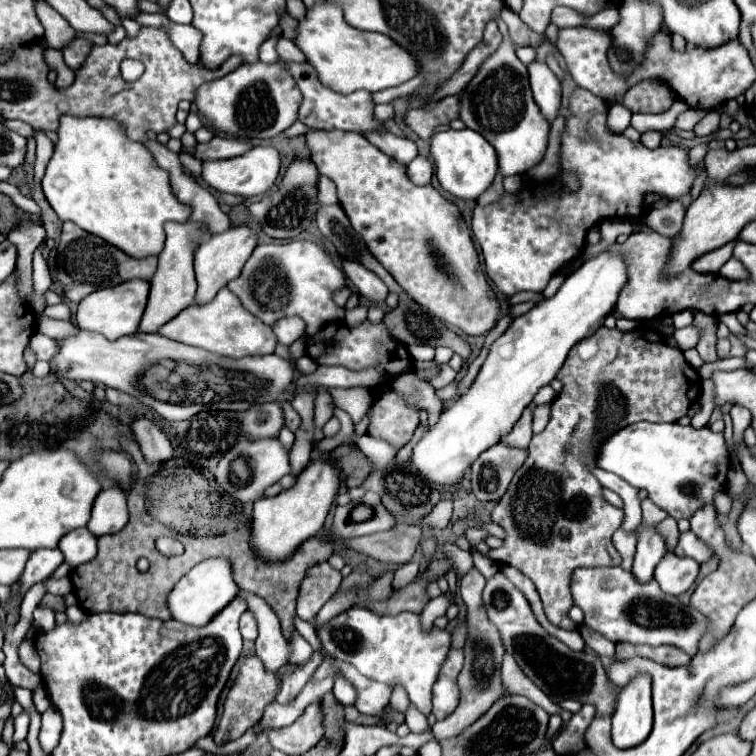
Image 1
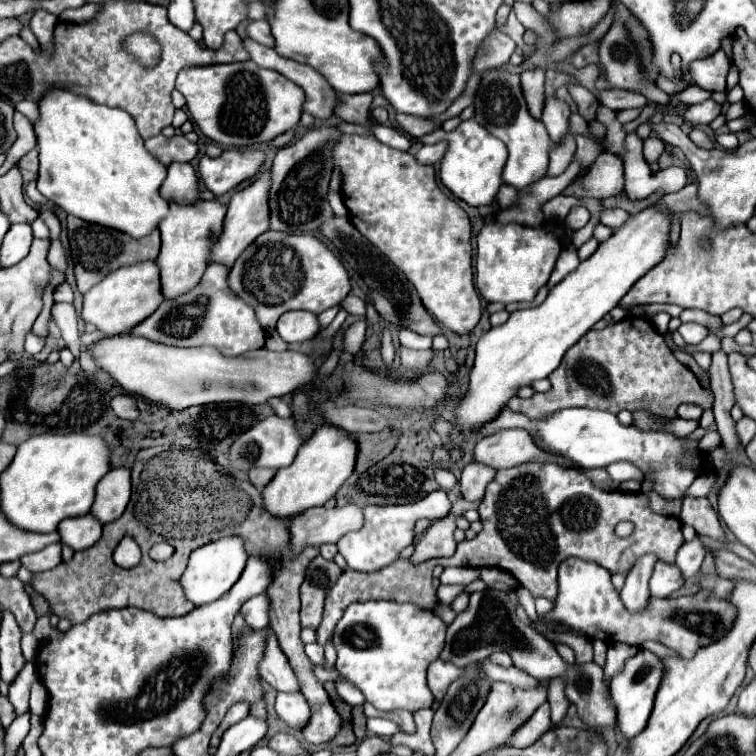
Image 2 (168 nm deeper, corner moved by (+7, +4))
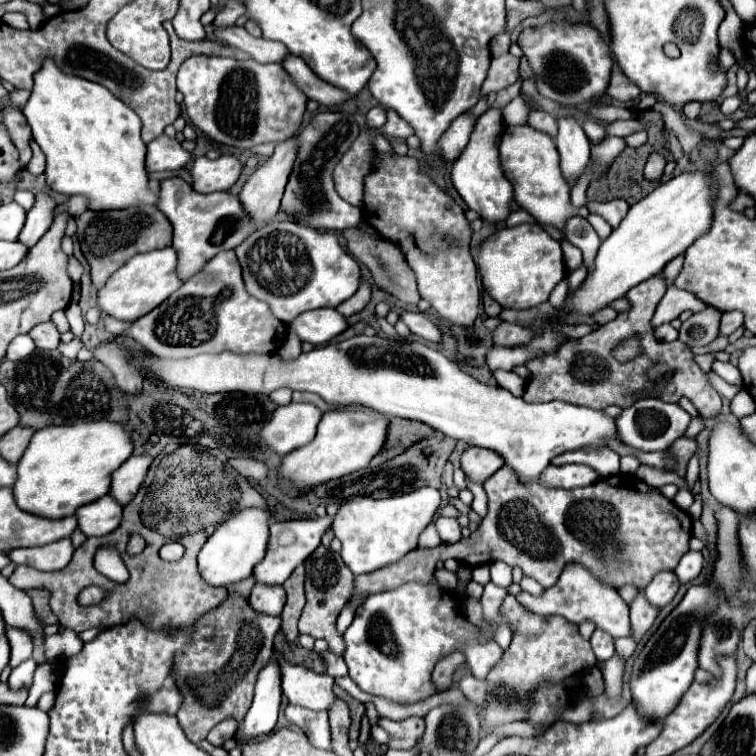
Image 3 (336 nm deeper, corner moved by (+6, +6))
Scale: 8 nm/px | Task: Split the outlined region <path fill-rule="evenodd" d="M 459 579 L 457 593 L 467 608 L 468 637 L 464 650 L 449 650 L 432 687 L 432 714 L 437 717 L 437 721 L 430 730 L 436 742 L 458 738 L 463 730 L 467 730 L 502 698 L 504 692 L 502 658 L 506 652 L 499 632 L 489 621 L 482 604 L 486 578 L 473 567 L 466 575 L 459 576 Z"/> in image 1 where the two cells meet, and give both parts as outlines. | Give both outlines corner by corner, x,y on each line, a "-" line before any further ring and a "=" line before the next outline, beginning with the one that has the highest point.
473,567
466,575
459,576
459,579
457,593
467,608
466,623
468,624
468,637
466,637
467,642
464,647
464,665
458,676
460,700
451,715
448,715
443,720
437,720
435,725
430,727
432,738
436,742
458,738
458,735
462,734
463,730
467,730
499,698
502,698
504,692
504,685
502,685
502,658
506,652
499,632
489,621
487,612
482,604
482,593
486,585
486,578
476,567
=
451,648
432,687
432,714
443,720
455,711
460,700
458,676
464,665
464,650

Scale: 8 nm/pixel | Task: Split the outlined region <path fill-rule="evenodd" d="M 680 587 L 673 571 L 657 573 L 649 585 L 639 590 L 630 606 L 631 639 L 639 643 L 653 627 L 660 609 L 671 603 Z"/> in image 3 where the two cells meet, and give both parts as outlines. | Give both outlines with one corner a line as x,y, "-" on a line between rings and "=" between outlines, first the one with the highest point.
673,571
657,573
649,585
642,590
645,600
659,610
671,603
680,587
679,581
=
639,590
637,598
632,601
630,606
631,639
639,643
645,637
645,633
653,627
659,611
658,607
650,605
645,600
642,590

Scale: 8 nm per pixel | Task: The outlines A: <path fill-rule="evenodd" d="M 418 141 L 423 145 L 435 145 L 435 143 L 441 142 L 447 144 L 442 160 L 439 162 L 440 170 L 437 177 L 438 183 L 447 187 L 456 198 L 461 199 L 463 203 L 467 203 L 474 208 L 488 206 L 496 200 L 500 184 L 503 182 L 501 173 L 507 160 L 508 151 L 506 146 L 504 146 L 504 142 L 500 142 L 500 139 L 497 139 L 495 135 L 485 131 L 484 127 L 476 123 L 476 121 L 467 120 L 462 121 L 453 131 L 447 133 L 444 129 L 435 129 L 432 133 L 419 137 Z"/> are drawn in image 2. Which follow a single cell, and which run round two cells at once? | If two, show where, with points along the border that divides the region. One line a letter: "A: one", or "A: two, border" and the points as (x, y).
A: one

